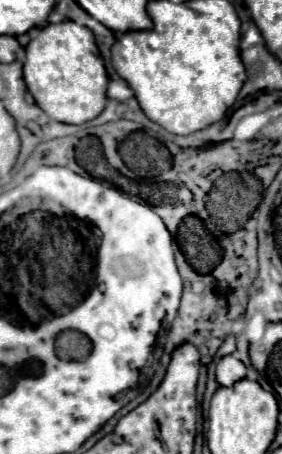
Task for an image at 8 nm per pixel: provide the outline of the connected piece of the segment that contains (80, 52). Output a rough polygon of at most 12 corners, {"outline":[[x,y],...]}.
{"outline":[[46,24],[26,46],[24,82],[56,122],[106,106],[90,28]]}

